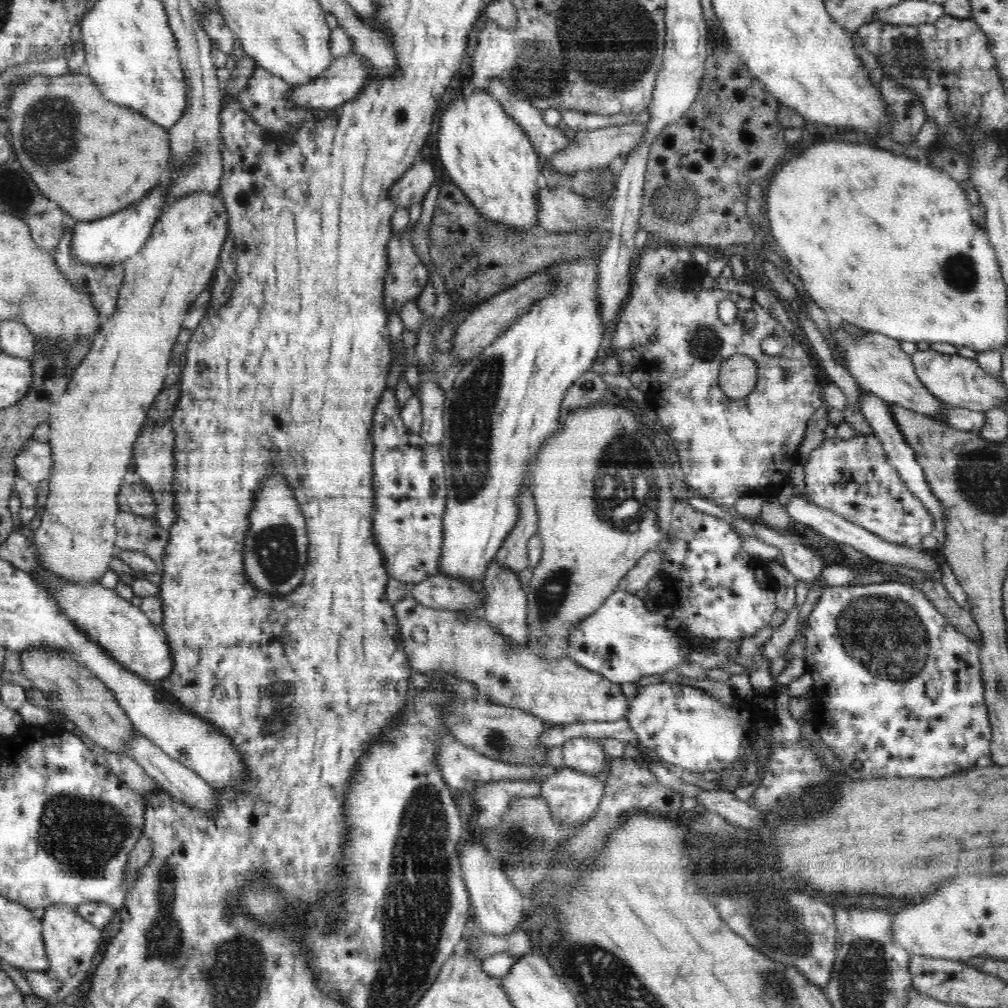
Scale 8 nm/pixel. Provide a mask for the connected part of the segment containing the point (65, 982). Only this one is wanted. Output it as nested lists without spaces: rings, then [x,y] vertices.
[[[66,904],[47,906],[41,921],[42,939],[44,940],[46,957],[50,961],[51,973],[62,981],[62,988],[48,1002],[48,1006],[58,1006],[58,1004],[51,1004],[51,1002],[62,1002],[74,991],[77,991],[84,980],[92,976],[92,964],[94,964],[94,956],[96,956],[96,951],[101,944],[103,929],[94,927],[90,922],[84,920],[74,907]]]

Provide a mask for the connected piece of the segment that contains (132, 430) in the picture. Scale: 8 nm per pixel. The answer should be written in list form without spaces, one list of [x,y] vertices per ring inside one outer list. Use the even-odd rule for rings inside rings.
[[[192,192],[180,197],[174,201],[169,207],[162,210],[157,223],[153,226],[149,239],[144,247],[129,258],[121,265],[122,284],[118,289],[118,300],[116,300],[116,310],[108,322],[104,324],[104,328],[100,328],[100,332],[94,336],[92,348],[86,354],[86,358],[80,362],[74,374],[71,376],[70,384],[66,388],[66,392],[61,396],[60,400],[53,406],[48,423],[50,423],[50,440],[48,444],[51,447],[53,466],[51,467],[50,493],[47,497],[47,503],[40,520],[40,527],[34,530],[34,541],[36,544],[35,552],[39,556],[39,562],[48,572],[53,572],[56,576],[62,576],[64,581],[74,583],[76,585],[86,585],[89,583],[98,583],[105,572],[109,570],[110,561],[115,557],[115,538],[117,529],[115,526],[117,515],[120,512],[119,504],[116,501],[121,487],[124,485],[124,476],[129,472],[130,460],[133,456],[133,449],[136,440],[146,422],[147,412],[153,406],[156,397],[165,388],[164,378],[168,374],[167,368],[172,354],[172,347],[176,342],[179,332],[184,328],[183,320],[188,308],[190,308],[197,299],[198,294],[209,288],[209,282],[217,270],[217,262],[222,252],[222,246],[226,242],[229,231],[229,216],[220,192],[212,194],[210,192]]]

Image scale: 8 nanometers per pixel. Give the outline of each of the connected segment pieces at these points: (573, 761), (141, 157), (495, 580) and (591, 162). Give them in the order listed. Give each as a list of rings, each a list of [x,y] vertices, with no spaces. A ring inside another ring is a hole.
[[[578,736],[562,745],[563,767],[600,776],[608,766],[609,758],[603,746],[594,738]]]
[[[89,74],[24,78],[11,95],[11,104],[8,106],[12,114],[9,131],[14,158],[32,176],[40,192],[54,200],[76,221],[101,219],[121,211],[132,202],[142,200],[154,186],[160,184],[162,172],[171,166],[168,130],[146,120],[130,108],[122,108],[104,100]],[[48,134],[52,134],[52,144],[48,144]]]
[[[495,560],[486,568],[483,580],[486,591],[485,605],[483,606],[484,620],[496,631],[509,638],[511,648],[517,648],[526,644],[528,640],[527,592],[519,583],[518,572],[512,572],[509,568],[502,568]]]
[[[634,121],[620,126],[607,126],[606,128],[579,132],[562,152],[558,152],[550,158],[552,169],[556,169],[564,175],[571,175],[574,171],[585,171],[609,165],[620,154],[627,156],[630,151],[633,151],[633,148],[638,146],[641,141],[644,131],[645,124]]]

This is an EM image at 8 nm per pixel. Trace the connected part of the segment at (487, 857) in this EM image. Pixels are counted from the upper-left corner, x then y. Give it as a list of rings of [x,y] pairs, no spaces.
[[[463,839],[462,848],[460,848],[460,864],[476,925],[488,934],[506,938],[512,936],[526,916],[526,902],[520,895],[520,891],[514,888],[508,875],[504,873],[502,862],[486,847],[480,845],[479,841],[472,844]]]

